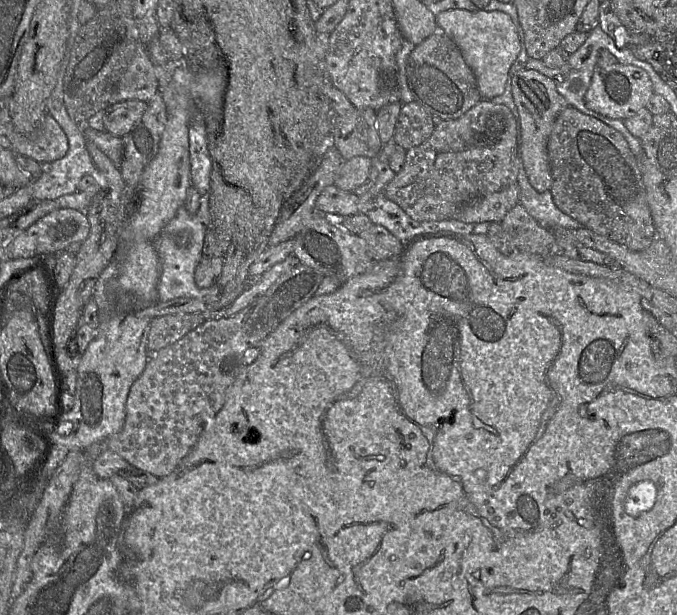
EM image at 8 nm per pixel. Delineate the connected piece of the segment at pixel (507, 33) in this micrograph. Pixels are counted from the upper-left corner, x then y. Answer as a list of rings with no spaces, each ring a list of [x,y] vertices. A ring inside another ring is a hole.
[[[450,9],[436,16],[436,24],[460,50],[476,78],[482,99],[491,100],[503,94],[510,68],[521,49],[518,33],[510,16],[501,11],[488,12],[484,9]]]

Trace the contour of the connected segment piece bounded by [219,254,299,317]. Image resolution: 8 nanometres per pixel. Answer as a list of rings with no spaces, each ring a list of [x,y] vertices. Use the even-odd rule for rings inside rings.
[[[291,254],[284,261],[273,265],[262,274],[254,283],[248,285],[237,299],[222,311],[222,316],[231,317],[248,307],[254,300],[263,295],[285,272],[299,264]]]

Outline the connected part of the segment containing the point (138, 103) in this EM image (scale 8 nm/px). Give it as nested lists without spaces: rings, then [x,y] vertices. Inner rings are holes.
[[[126,100],[109,106],[103,117],[105,132],[124,137],[140,123],[147,107],[141,100]]]

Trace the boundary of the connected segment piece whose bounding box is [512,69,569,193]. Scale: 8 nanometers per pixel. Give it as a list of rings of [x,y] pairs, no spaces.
[[[523,69],[512,78],[512,97],[520,117],[519,148],[524,170],[530,185],[539,193],[549,191],[552,175],[548,157],[548,140],[559,113],[569,107],[556,90],[553,80],[535,70]]]

